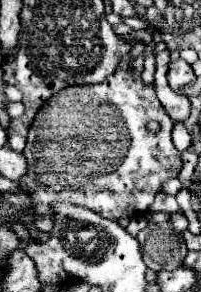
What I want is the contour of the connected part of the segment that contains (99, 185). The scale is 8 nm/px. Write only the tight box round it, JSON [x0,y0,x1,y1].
[19,54,183,232]

